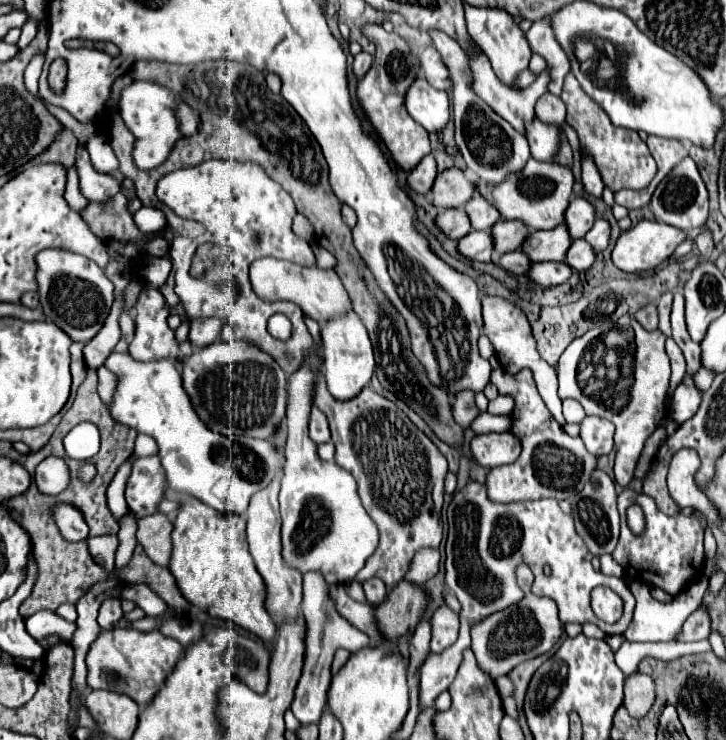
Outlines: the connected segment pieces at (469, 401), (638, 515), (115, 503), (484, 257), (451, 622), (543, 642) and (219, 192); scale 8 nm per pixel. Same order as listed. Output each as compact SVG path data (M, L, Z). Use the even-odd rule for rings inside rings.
M464 389L460 393L454 393L450 397L450 403L452 403L452 415L454 415L454 421L466 429L470 425L470 421L480 413L474 405L474 391L470 389Z
M632 505L628 507L628 527L634 535L642 535L646 529L646 521L644 521L644 511L640 505Z
M132 457L126 459L126 463L120 465L114 481L108 487L108 507L116 515L118 521L128 513L128 505L126 505L126 499L124 499L124 485L126 485L126 479L130 475L130 465L132 465Z
M470 231L466 237L458 241L458 253L470 261L488 263L492 255L490 231Z
M442 605L434 611L430 623L432 626L430 650L433 653L440 653L447 645L452 645L456 641L460 627L459 615L450 607Z
M528 593L518 605L498 611L472 629L472 653L478 667L492 679L508 675L518 663L534 659L554 647L554 643L564 633L564 625L558 621L556 603L548 597L538 597Z
M204 161L194 167L184 167L164 175L156 185L156 197L160 203L170 207L178 217L198 221L204 225L204 235L198 237L196 243L190 243L186 249L182 263L176 267L176 285L174 293L180 297L180 303L188 317L218 317L224 321L220 339L222 341L244 341L260 351L268 353L290 377L298 371L306 357L314 357L318 353L318 345L304 325L304 313L298 311L296 305L288 301L268 303L262 301L248 279L248 267L254 259L260 257L276 257L288 259L298 265L316 265L314 253L308 241L296 237L292 233L292 219L296 215L296 207L292 197L272 181L260 165L236 163L236 161ZM200 243L218 245L226 259L220 267L212 269L200 279L188 275L192 255ZM232 285L238 285L238 297L232 299ZM274 313L284 313L292 323L292 335L288 341L274 339L266 325Z

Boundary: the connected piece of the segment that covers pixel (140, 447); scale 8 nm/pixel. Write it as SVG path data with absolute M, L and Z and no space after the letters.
M138 435L136 439L136 449L134 449L134 457L150 457L150 455L158 455L158 445L152 437L146 435Z

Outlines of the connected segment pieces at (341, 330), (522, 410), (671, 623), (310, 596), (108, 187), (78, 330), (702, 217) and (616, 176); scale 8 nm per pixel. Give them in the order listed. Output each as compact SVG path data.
M350 309L340 317L332 317L322 325L322 353L324 353L324 377L330 393L336 399L350 399L370 383L374 373L374 353L368 331L360 317Z
M504 369L492 371L492 383L498 387L500 395L508 395L514 399L514 409L510 413L512 425L510 433L520 439L522 453L518 461L512 465L502 465L490 469L486 475L488 499L496 503L514 503L526 499L570 499L574 493L582 491L590 475L598 465L598 457L588 453L580 437L570 437L562 425L550 415L544 401L540 399L530 369L522 369L518 373L508 373Z
M702 576L686 588L688 589L678 593L670 603L660 603L660 601L652 599L648 585L644 585L640 581L632 581L632 593L636 597L636 609L634 609L632 623L630 623L628 631L624 633L626 641L672 641L678 635L678 629L682 629L684 621L701 605L704 593L708 589L708 578Z
M308 571L304 575L304 599L302 599L302 613L306 619L306 643L304 643L304 667L302 675L298 679L294 701L290 705L290 711L300 723L318 723L330 689L330 663L334 659L336 649L348 649L350 653L356 653L356 649L362 649L368 645L366 633L356 629L352 623L348 623L340 613L336 611L336 605L330 597L328 583L320 571Z
M78 147L76 153L76 171L78 171L78 179L80 179L80 191L88 201L96 201L96 203L106 203L110 201L122 187L120 187L120 179L118 177L110 177L110 175L100 175L92 169L88 153L84 147Z
M58 249L36 253L36 281L40 307L52 323L64 329L72 341L90 341L104 325L114 303L114 285L92 261L74 261L74 255L58 255Z
M684 157L656 187L650 209L656 217L656 221L678 227L682 231L702 227L708 219L708 191L704 187L704 181L690 157Z
M568 73L564 79L560 99L564 101L566 111L568 111L566 123L578 133L580 153L588 153L594 159L604 185L614 193L620 189L648 187L648 183L652 181L652 177L656 173L656 165L654 165L654 159L650 157L646 143L638 137L638 133L632 129L622 129L616 125L610 125L610 119L606 117L606 113L602 113L602 109L598 109L598 105L590 103L590 99L584 97L582 87L578 85L578 81L572 73Z

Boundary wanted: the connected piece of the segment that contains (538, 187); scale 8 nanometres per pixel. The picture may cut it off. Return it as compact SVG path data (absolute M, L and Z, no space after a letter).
M530 157L530 161L524 165L520 173L508 173L504 181L500 181L498 185L488 185L478 179L476 191L498 209L502 219L516 219L522 221L528 231L538 231L554 229L560 223L564 223L564 211L572 195L572 185L574 175L568 167L536 161Z

